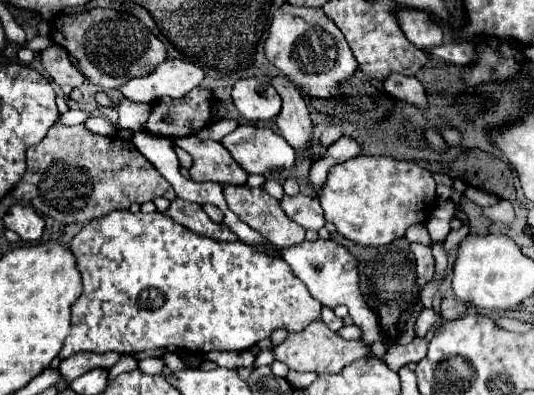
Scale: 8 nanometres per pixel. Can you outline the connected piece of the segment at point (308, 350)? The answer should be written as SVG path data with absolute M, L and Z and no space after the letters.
M314 321L314 323L310 323L304 331L288 335L288 337L286 337L280 345L276 345L276 347L272 347L272 343L262 343L262 349L272 349L274 359L286 363L286 365L288 365L290 369L294 369L294 371L300 371L300 373L312 371L312 373L318 373L318 375L322 375L322 373L338 373L338 371L342 371L348 363L372 355L372 349L366 347L360 339L344 341L344 339L338 337L334 331L330 331L322 321Z

